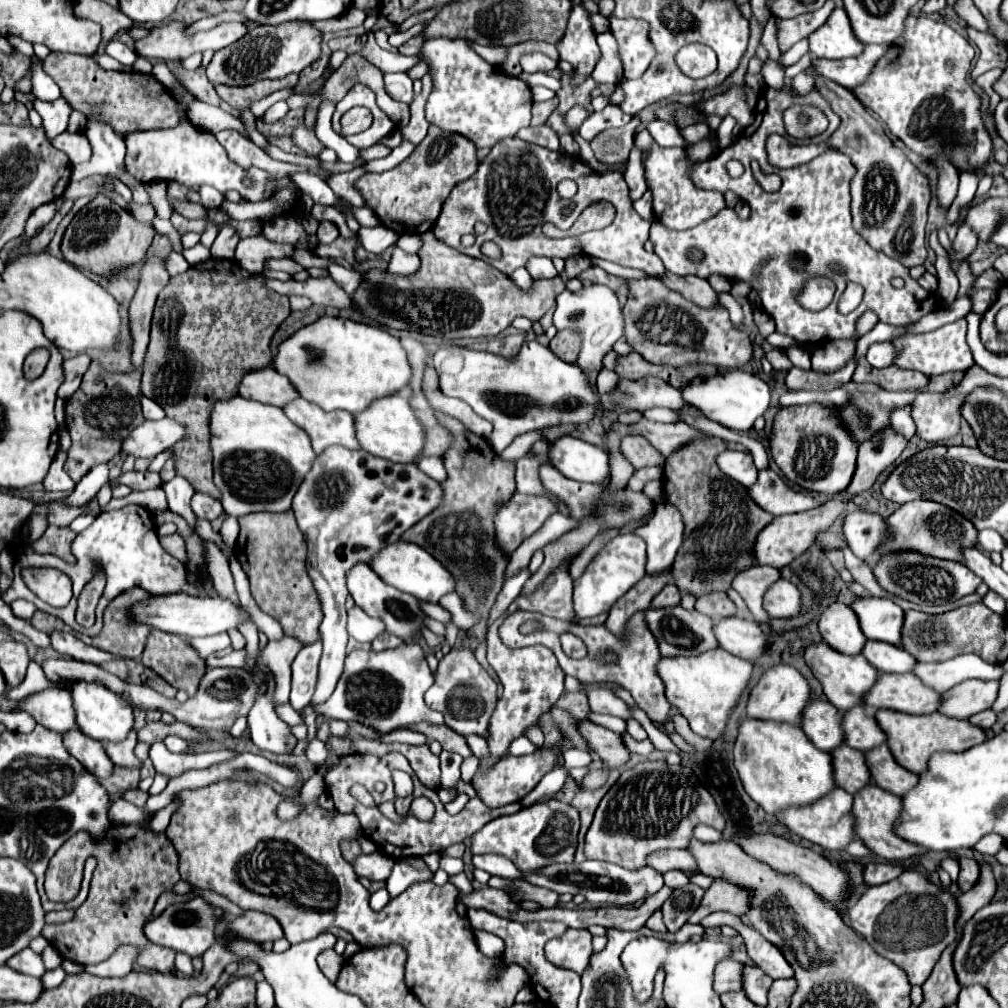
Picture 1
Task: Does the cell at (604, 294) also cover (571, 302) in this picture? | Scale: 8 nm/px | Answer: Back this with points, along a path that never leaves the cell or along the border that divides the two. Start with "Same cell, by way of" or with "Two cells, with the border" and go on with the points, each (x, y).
Same cell, by way of (587, 302)

